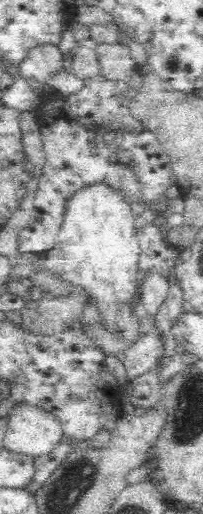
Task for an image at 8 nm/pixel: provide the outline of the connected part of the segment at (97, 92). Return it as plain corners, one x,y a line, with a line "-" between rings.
100,74
82,80
83,84
74,92
55,89
43,92
39,95
39,104
34,110
42,140
44,168
39,176
39,189
34,194
30,222
18,234
18,252
24,258
36,258
54,248
65,222
69,202
89,188
110,188
128,206
132,205
131,202
142,202
145,208
162,210
166,204
164,199
166,189
170,187
170,163
167,162
162,147
158,146
154,134
134,120
128,111
128,89
132,81
107,80

